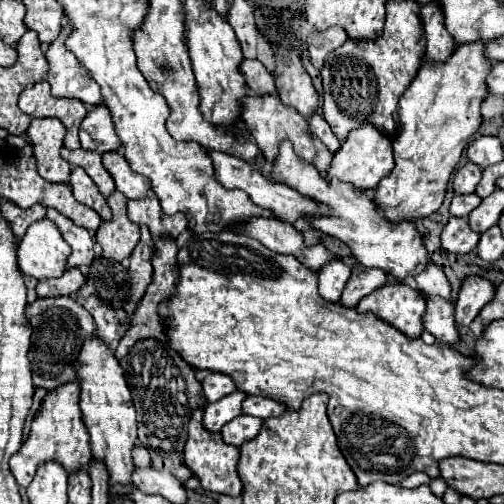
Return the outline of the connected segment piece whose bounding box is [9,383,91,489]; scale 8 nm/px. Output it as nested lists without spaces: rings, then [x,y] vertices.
[[[65,383],[53,391],[47,393],[47,397],[41,403],[41,409],[37,411],[31,433],[23,447],[11,457],[9,467],[19,487],[27,487],[31,479],[35,477],[35,471],[41,463],[57,461],[65,467],[67,473],[79,471],[89,465],[91,461],[91,445],[89,445],[89,433],[83,425],[81,411],[79,411],[79,383]]]

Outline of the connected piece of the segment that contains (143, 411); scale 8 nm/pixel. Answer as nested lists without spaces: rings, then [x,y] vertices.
[[[141,227],[141,241],[137,243],[137,247],[133,249],[129,257],[129,271],[131,271],[131,279],[127,279],[129,295],[127,295],[127,307],[123,309],[127,315],[133,315],[133,319],[131,319],[129,331],[119,341],[115,357],[119,359],[131,389],[131,399],[135,403],[135,411],[139,419],[139,427],[137,427],[139,443],[149,449],[151,467],[169,469],[181,483],[185,483],[189,477],[193,477],[193,473],[185,467],[185,461],[183,461],[183,447],[187,441],[187,423],[195,409],[203,409],[207,405],[207,399],[203,395],[201,383],[195,379],[195,371],[179,357],[177,351],[169,347],[165,339],[163,321],[157,311],[157,305],[173,295],[175,283],[179,279],[175,241],[159,239],[155,243],[155,255],[153,255],[153,237],[147,227]]]

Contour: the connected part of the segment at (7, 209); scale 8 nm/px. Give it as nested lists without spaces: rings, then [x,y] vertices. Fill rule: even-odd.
[[[5,201],[1,203],[1,213],[3,217],[9,221],[11,229],[15,231],[15,237],[21,239],[27,231],[27,227],[33,223],[33,221],[39,221],[46,216],[47,208],[41,204],[36,204],[28,209],[21,209],[17,207],[15,203],[11,201]]]

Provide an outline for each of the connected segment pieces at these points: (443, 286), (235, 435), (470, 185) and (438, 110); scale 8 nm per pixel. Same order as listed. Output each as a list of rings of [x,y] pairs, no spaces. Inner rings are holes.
[[[429,263],[425,271],[421,271],[419,275],[413,277],[417,287],[427,293],[427,295],[441,295],[443,299],[449,299],[449,293],[451,293],[451,287],[449,287],[449,281],[443,273],[441,267]]]
[[[237,415],[231,423],[227,423],[227,425],[221,429],[221,437],[223,437],[225,443],[239,447],[243,441],[253,439],[253,437],[259,433],[261,425],[263,425],[263,421],[257,419],[257,417]]]
[[[465,163],[455,175],[453,175],[453,189],[455,193],[473,193],[477,183],[481,179],[481,169],[475,163]]]
[[[437,1],[421,7],[421,21],[427,37],[423,61],[431,63],[421,63],[417,77],[399,99],[401,129],[393,135],[395,167],[391,175],[379,181],[373,195],[377,209],[393,223],[429,217],[441,207],[451,173],[483,121],[479,107],[487,97],[485,79],[491,71],[491,63],[483,55],[485,43],[477,41],[455,47],[455,41],[443,25],[443,13]]]

